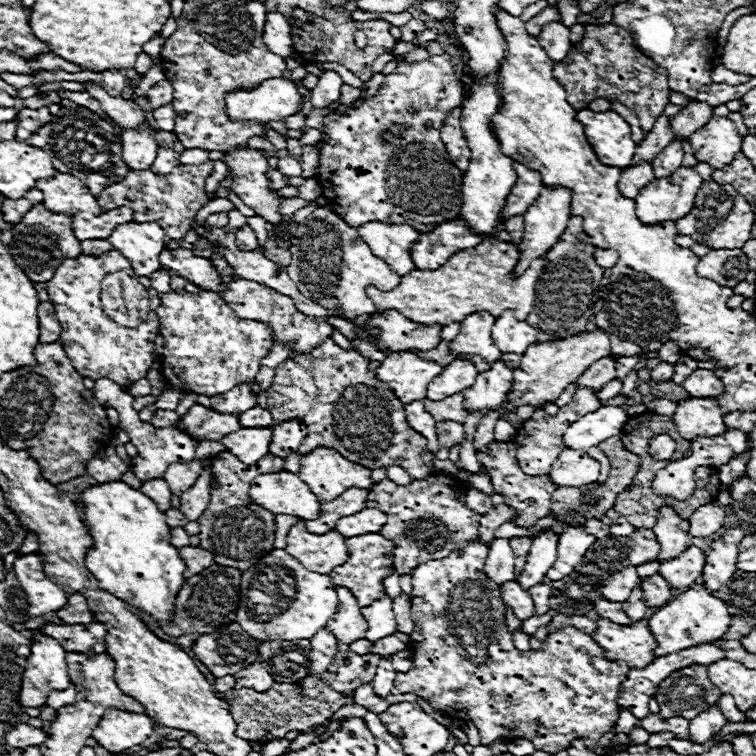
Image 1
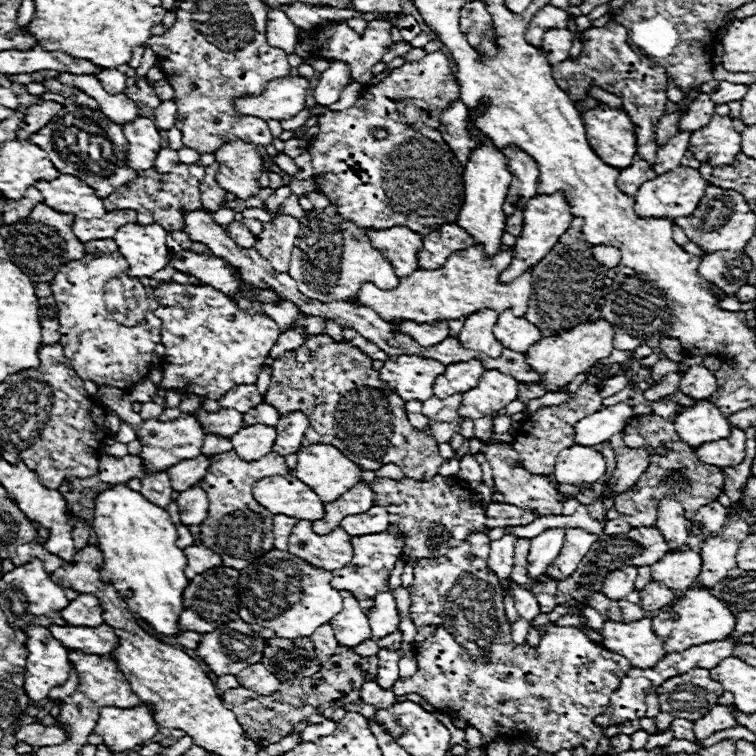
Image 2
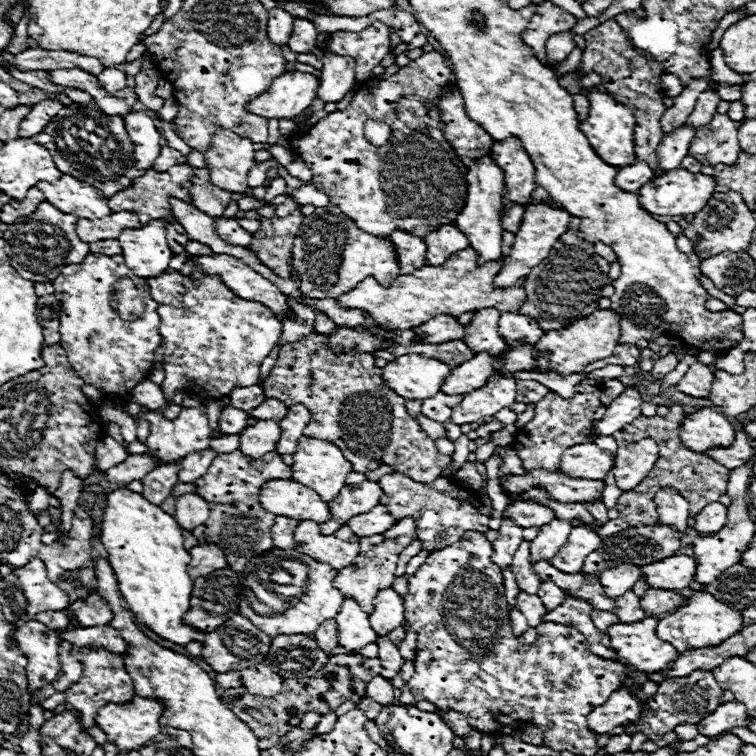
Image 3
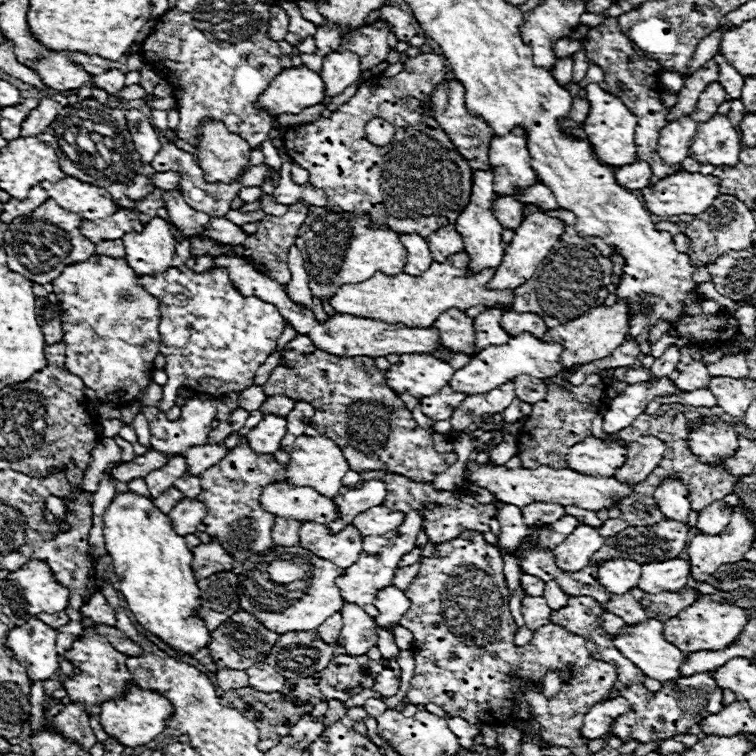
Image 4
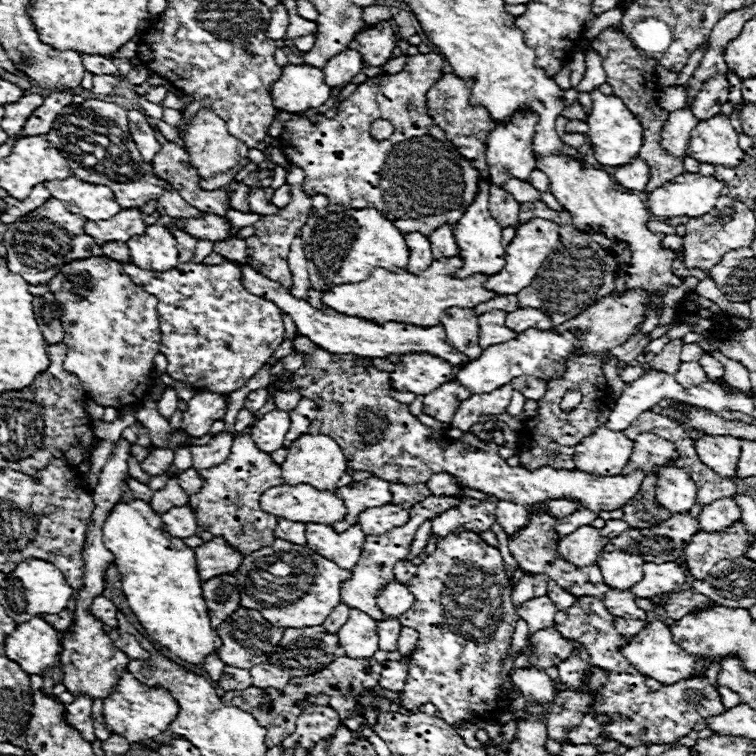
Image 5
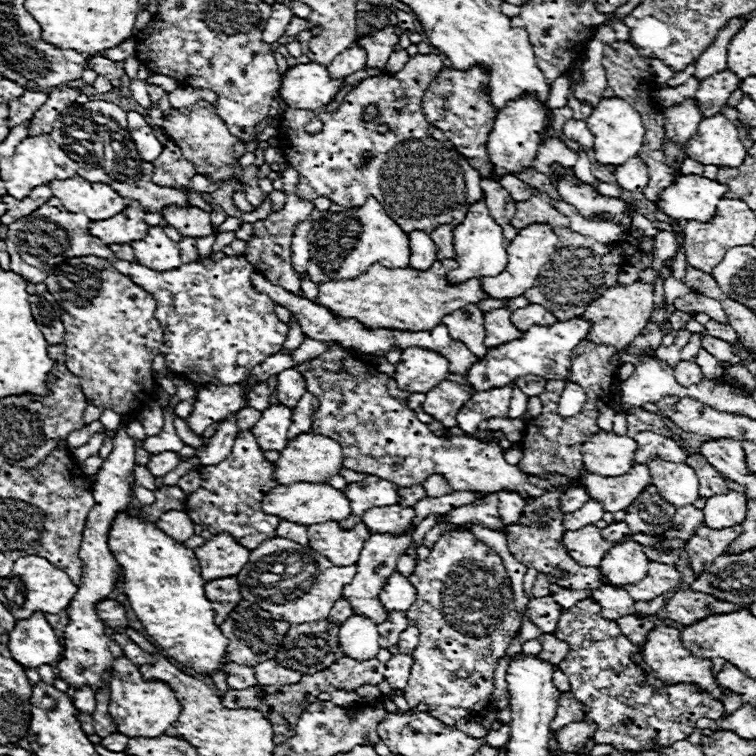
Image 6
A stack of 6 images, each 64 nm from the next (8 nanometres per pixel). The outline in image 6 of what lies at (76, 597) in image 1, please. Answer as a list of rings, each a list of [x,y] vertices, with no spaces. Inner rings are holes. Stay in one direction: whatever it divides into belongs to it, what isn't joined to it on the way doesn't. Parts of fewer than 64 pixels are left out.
[[[102,600],[100,604],[96,604],[96,612],[100,612],[100,618],[104,620],[106,626],[110,626],[118,632],[124,632],[124,628],[128,626],[124,606],[114,600]]]

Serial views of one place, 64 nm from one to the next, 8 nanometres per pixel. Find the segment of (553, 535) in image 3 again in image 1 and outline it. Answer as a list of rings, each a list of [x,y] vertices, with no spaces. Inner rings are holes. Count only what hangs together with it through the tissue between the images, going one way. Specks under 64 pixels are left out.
[[[542,534],[542,536],[532,538],[524,572],[520,572],[520,576],[516,578],[516,582],[524,590],[540,584],[546,578],[548,568],[552,568],[552,564],[556,562],[556,548],[558,548],[558,538],[552,534]]]

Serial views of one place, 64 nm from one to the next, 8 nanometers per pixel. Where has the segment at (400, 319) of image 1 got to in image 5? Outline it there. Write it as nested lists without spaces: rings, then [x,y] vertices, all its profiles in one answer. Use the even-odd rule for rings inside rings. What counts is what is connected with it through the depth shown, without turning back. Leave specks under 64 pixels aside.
[[[448,308],[440,324],[446,330],[448,344],[458,352],[464,352],[472,360],[482,354],[482,348],[478,346],[478,316],[472,308]]]

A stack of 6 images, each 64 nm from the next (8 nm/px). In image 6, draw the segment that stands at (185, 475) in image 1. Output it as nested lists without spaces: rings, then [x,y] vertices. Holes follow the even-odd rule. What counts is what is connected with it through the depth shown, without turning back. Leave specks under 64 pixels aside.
[[[228,416],[220,424],[216,434],[212,438],[208,438],[208,444],[196,448],[196,456],[198,456],[200,466],[216,466],[216,464],[220,464],[220,460],[228,458],[228,452],[232,450],[236,434],[238,434],[236,418]]]

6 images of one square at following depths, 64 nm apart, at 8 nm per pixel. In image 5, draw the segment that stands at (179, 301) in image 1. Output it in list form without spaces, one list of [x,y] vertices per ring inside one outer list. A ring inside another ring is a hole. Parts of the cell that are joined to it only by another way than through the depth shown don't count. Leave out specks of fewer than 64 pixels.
[[[126,262],[124,270],[134,284],[158,298],[160,322],[166,324],[160,326],[160,352],[168,358],[166,374],[178,382],[216,394],[240,390],[282,344],[280,308],[246,292],[240,282],[240,270],[232,262],[220,266],[186,264],[186,270],[172,268],[168,272],[146,272]],[[168,386],[164,392],[162,392],[162,398],[156,402],[158,404],[158,410],[164,418],[170,418],[174,412],[176,412],[176,390],[174,386]]]

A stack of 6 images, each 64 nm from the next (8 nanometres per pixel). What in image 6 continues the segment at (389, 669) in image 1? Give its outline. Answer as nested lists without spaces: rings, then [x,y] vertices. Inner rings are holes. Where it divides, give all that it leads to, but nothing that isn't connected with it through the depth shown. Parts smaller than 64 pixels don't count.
[[[390,612],[388,620],[384,624],[378,624],[378,632],[380,632],[380,648],[390,648],[396,646],[398,636],[404,632],[404,628],[408,628],[406,624],[406,614],[404,612]]]

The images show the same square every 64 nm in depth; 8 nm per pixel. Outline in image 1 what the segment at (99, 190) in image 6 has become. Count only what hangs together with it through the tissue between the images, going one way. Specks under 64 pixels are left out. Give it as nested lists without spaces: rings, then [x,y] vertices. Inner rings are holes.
[[[58,172],[52,180],[36,180],[36,188],[44,192],[44,206],[58,214],[84,214],[86,220],[100,214],[96,198],[72,174]]]

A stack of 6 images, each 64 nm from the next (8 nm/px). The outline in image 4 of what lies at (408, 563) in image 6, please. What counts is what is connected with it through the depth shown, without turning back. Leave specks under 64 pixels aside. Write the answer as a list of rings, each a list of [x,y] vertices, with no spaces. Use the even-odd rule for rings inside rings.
[[[412,564],[408,568],[396,568],[396,576],[394,576],[392,584],[396,584],[400,590],[406,590],[408,584],[412,582],[412,578],[416,576],[416,572],[418,572],[418,564]]]

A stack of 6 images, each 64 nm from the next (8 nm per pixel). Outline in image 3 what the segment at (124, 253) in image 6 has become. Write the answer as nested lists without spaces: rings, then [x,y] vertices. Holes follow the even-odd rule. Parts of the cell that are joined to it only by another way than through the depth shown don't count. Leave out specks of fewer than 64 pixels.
[[[98,240],[96,244],[88,244],[88,246],[90,246],[90,252],[94,252],[94,254],[114,256],[114,254],[120,254],[122,252],[118,240]]]

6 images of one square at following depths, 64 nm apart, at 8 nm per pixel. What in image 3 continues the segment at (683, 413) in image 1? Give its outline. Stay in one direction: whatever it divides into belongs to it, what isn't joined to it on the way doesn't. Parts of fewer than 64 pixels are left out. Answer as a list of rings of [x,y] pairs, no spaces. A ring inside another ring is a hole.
[[[704,406],[684,416],[680,424],[680,440],[684,440],[684,446],[694,452],[728,446],[734,442],[734,426],[720,412]]]

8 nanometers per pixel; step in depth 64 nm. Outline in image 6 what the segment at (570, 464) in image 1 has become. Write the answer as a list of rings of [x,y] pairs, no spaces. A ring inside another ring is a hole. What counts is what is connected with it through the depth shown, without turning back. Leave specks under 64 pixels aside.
[[[600,430],[580,446],[580,452],[586,472],[598,476],[622,476],[632,468],[636,440],[626,434],[620,436],[616,432]]]

